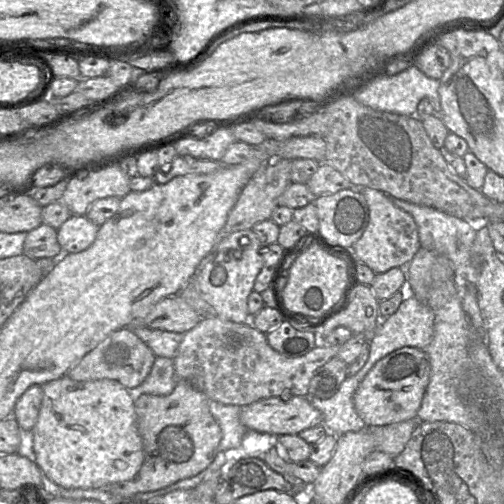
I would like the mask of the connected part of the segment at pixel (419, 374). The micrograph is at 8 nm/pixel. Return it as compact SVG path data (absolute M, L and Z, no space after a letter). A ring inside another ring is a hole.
M397 349L377 361L360 382L353 396L355 410L367 427L417 418L429 376L430 363L425 349Z

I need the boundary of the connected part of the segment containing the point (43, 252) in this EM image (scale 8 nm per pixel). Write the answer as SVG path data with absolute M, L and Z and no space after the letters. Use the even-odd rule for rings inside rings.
M40 224L27 233L23 254L32 259L52 258L59 259L63 250L57 240L57 229Z

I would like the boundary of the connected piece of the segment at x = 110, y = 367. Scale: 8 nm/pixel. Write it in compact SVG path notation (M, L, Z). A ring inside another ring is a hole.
M123 328L113 332L76 363L67 375L75 381L111 379L120 382L127 389L136 389L149 375L156 355L134 332Z

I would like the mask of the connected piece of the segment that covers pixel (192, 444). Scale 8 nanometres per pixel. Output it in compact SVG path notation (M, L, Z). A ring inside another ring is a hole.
M177 381L169 395L134 396L136 426L142 438L144 461L135 478L99 489L131 500L136 494L166 488L204 471L216 458L222 439L221 428L212 415L210 399L187 381Z

